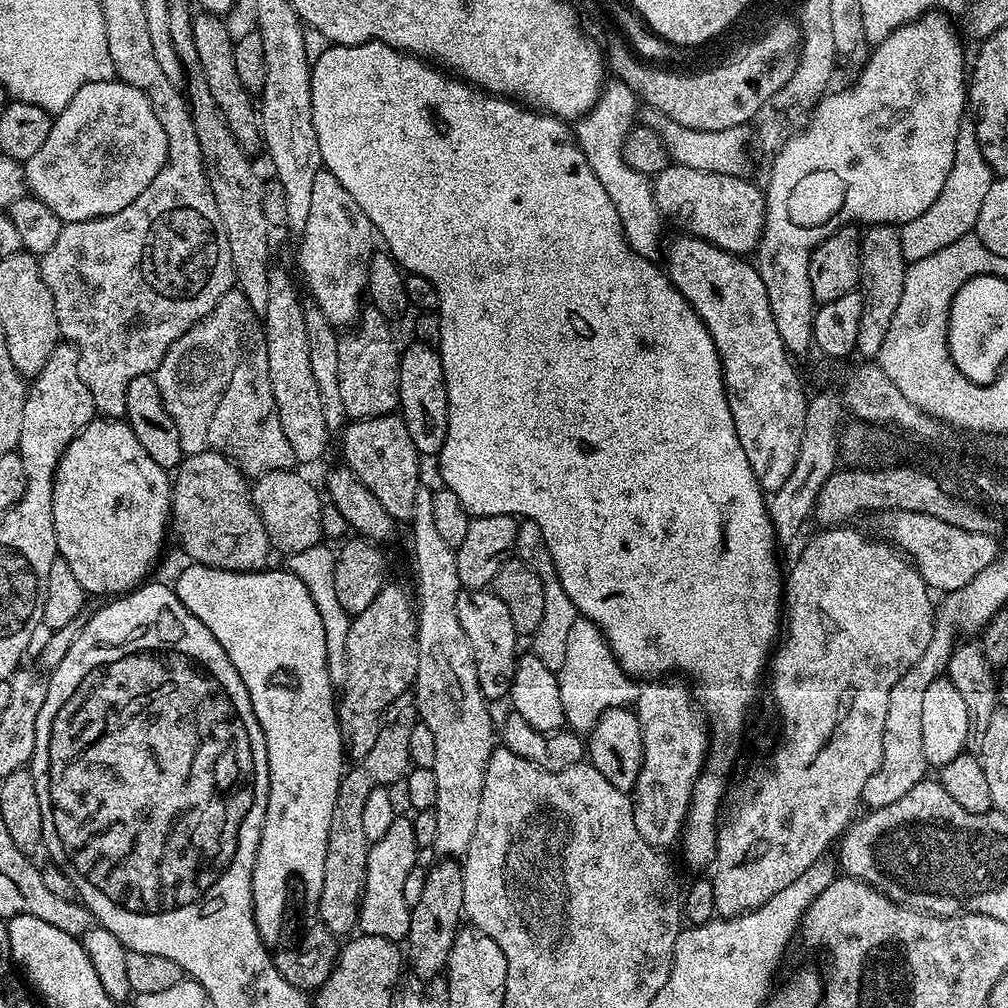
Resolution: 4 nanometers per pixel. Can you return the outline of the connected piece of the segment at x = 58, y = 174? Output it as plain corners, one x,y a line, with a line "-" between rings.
106,80
94,83
88,83
75,92
74,98
70,100
63,111
57,113
53,119
50,135
43,142
41,149
34,154
33,158
23,163
24,181
27,189
33,197
36,197
42,203
50,208
63,223
80,223
86,220
100,219
103,216
109,216
117,213
118,210
125,209
154,180
158,170
162,168
168,159
168,139
166,138
165,128
158,121
153,108
149,104
149,99
137,88
130,86
121,80

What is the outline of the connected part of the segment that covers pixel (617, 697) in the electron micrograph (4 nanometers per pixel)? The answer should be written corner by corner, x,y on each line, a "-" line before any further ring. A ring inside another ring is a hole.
577,618
574,626
570,626
566,662
562,662
562,670
558,673
558,694
562,694
565,725
577,734
587,734
606,710
635,705
640,690
641,685
622,670
603,632
594,622

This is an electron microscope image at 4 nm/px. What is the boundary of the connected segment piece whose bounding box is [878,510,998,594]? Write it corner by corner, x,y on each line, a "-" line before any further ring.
887,510
879,513
878,520
881,530
885,532
883,535
916,565
929,589
936,591
937,588
940,594
947,594
966,586
970,578
982,574
986,566
994,563
998,555
998,547
996,548
989,533
962,530
930,514

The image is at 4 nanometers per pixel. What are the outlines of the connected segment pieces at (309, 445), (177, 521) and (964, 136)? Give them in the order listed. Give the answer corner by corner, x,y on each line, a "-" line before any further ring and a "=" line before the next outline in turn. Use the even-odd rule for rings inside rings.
269,267
268,274
267,305
262,315
262,327
278,418
297,461
316,460
327,450
330,433
326,418
322,418
322,394
318,394
318,382
314,382
314,374
310,370
310,342
306,342
301,289
284,268
=
214,451
185,455
180,467
175,469
170,487
170,528
171,531
176,531
176,540
191,563
231,572
259,572
267,565
264,563
268,560
268,552
270,553
270,541
266,526
252,504
249,481
235,460
225,456
223,452
=
965,118
960,123
958,142
954,146
954,166
950,166
950,174
946,174
946,183
942,186
942,194
934,198
930,210
918,214
910,222
899,225
901,250
905,261
930,258
942,246
950,246
950,242
958,242
958,238
969,235
978,222
982,202
990,191
994,181
992,168
982,158
982,150
978,146
975,119

